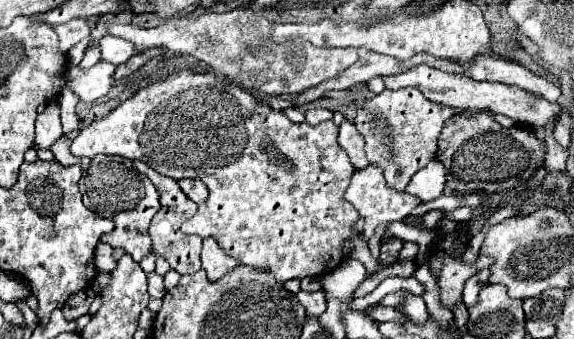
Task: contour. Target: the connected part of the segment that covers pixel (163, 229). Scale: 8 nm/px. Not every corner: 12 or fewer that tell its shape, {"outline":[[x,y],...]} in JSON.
{"outline":[[144,162],[162,208],[150,222],[152,248],[178,274],[200,270],[202,238],[180,232],[196,204],[178,180]]}

